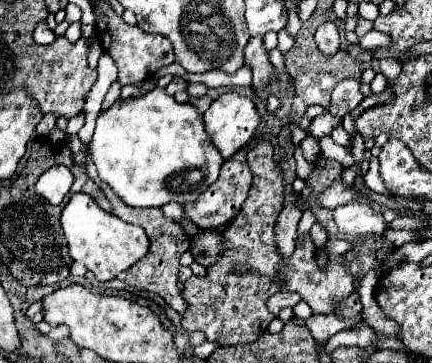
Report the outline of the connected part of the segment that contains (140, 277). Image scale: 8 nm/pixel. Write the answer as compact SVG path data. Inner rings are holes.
M106 182L102 186L102 192L110 200L112 212L118 218L122 218L122 220L126 220L130 224L138 224L140 228L144 228L144 232L150 238L150 250L148 250L148 254L126 272L124 282L130 282L132 286L142 286L144 290L162 296L172 310L176 310L178 314L184 314L184 310L188 310L188 304L184 304L184 298L180 296L182 292L180 292L180 288L176 284L178 284L180 256L182 256L182 252L186 252L190 248L190 238L184 234L182 226L178 222L166 218L160 208L130 208L130 206L126 206L122 200L118 200L118 196L112 192L112 188Z

